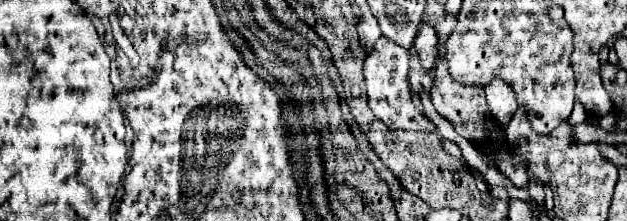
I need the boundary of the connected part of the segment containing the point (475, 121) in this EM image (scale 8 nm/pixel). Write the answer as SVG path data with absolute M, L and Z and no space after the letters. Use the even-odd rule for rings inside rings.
M437 56L437 64L435 64L431 100L433 100L435 110L453 124L453 128L459 136L471 140L471 144L481 144L477 148L483 154L493 154L495 156L495 154L505 154L509 150L509 144L505 142L503 126L491 116L491 112L487 108L483 88L469 88L469 86L457 84L457 80L453 80L449 76L449 66L445 64L445 58L441 58L441 56Z

